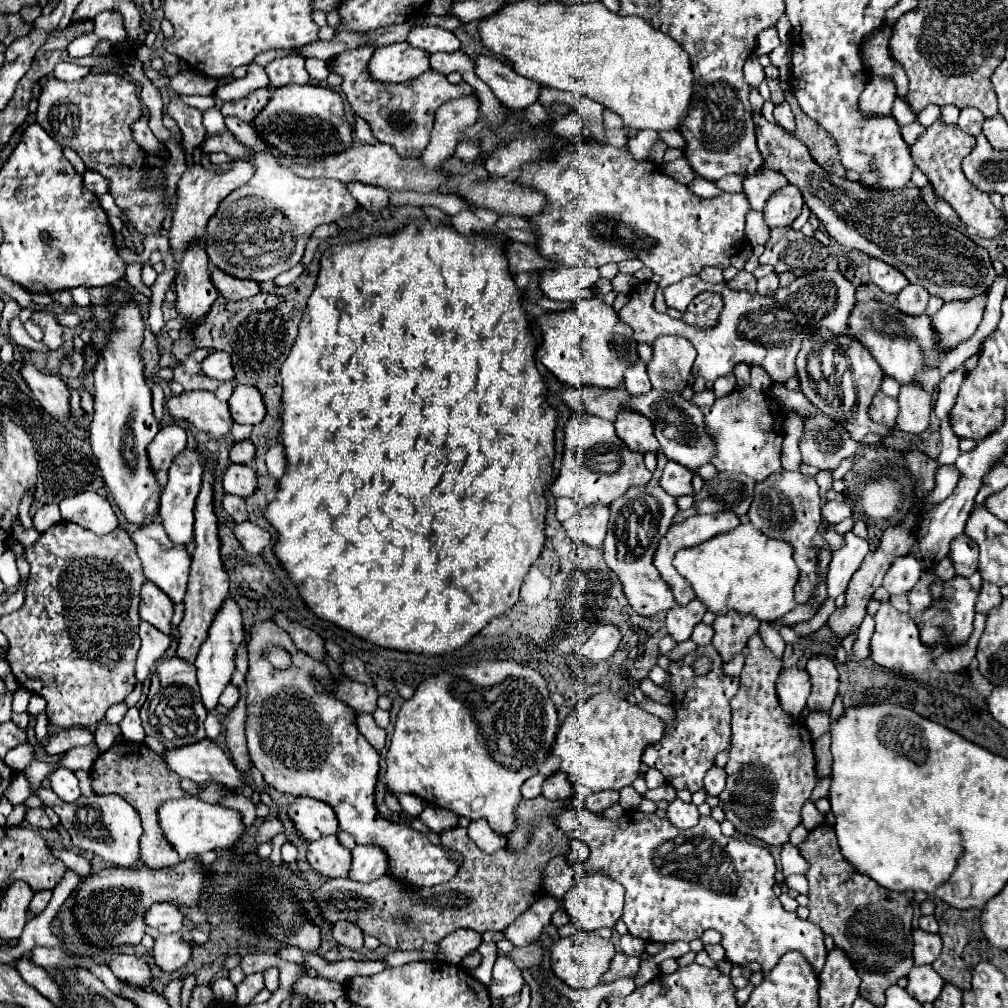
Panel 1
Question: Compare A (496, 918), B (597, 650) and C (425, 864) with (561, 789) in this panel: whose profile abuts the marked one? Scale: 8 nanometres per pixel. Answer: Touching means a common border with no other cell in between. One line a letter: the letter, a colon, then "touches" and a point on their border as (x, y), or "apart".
A: touches (555, 799)
B: apart
C: apart

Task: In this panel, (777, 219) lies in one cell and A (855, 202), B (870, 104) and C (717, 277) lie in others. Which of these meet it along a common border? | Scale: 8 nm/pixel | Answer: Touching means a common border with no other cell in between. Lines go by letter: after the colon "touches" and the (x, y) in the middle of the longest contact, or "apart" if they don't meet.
A: touches (799, 190)
B: apart
C: apart

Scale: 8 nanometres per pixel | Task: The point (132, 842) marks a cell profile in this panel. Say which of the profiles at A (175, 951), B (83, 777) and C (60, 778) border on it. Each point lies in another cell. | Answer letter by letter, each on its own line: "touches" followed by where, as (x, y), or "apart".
A: apart
B: touches (87, 797)
C: touches (63, 799)

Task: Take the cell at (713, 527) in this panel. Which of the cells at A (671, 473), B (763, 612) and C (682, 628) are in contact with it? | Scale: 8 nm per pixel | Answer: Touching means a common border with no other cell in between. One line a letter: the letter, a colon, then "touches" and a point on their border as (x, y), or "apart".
A: apart
B: touches (691, 546)
C: touches (686, 603)

